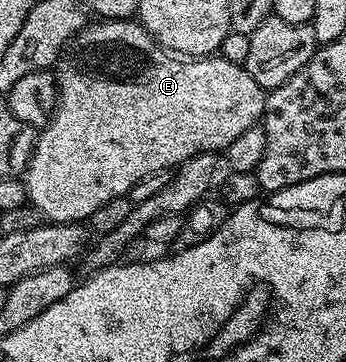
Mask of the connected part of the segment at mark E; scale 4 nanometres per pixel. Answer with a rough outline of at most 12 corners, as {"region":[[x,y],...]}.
{"region":[[137,19],[56,64],[26,199],[89,221],[136,182],[221,153],[266,92],[179,58]]}

